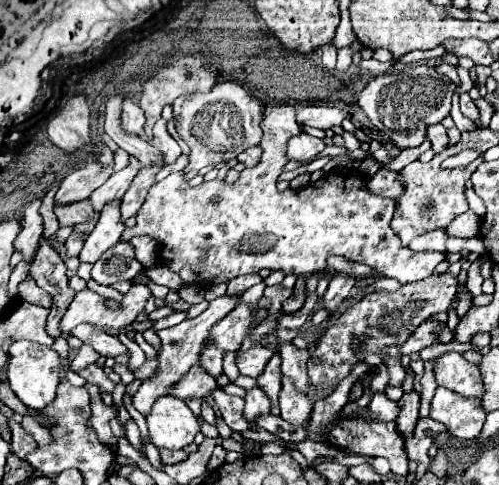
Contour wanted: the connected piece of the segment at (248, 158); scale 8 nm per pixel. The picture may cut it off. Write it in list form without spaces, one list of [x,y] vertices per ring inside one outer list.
[[[255,146],[255,148],[249,148],[249,150],[241,152],[241,154],[237,156],[237,160],[239,160],[241,164],[245,164],[245,168],[251,168],[251,166],[257,166],[257,164],[259,164],[261,154],[261,146]]]

